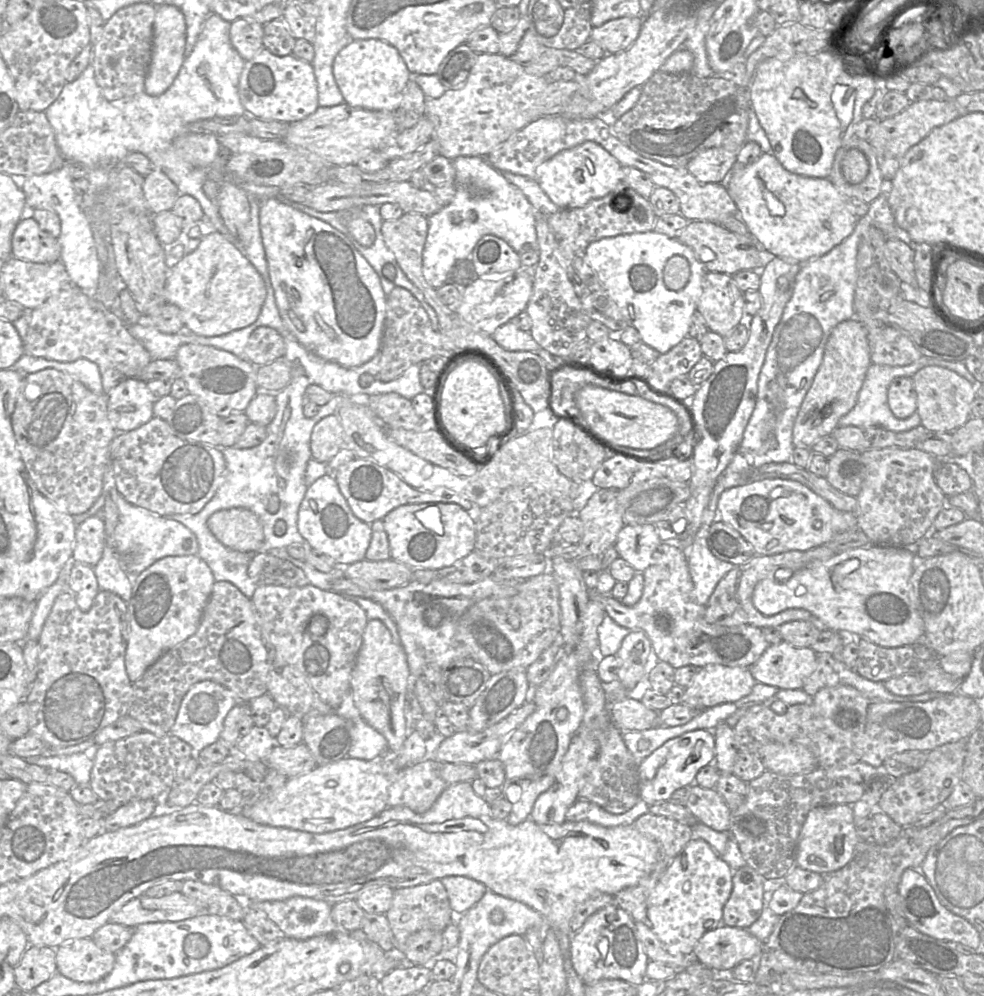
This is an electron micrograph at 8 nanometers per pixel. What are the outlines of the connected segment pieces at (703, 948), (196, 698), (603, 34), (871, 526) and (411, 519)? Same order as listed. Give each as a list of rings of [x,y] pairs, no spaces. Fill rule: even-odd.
[[[720,924],[716,929],[706,931],[694,947],[693,955],[696,961],[716,973],[727,974],[744,960],[760,955],[763,942],[753,936],[747,929]]]
[[[204,680],[193,684],[180,704],[170,736],[187,742],[195,753],[213,744],[220,738],[224,719],[232,707],[239,702],[236,695],[223,685],[212,680]]]
[[[621,17],[593,27],[590,39],[598,43],[607,54],[614,54],[629,48],[640,34],[644,18]]]
[[[884,448],[862,452],[866,477],[862,489],[856,496],[855,516],[860,528],[873,545],[890,545],[914,548],[920,539],[930,534],[938,513],[946,506],[946,496],[935,482],[938,460],[917,448]]]
[[[455,503],[405,504],[391,510],[382,521],[389,541],[390,558],[413,570],[446,568],[475,550],[474,513]]]

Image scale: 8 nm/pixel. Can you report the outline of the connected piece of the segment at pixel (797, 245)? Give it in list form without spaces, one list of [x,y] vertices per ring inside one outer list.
[[[762,153],[754,163],[742,169],[734,170],[733,167],[732,173],[725,182],[725,187],[729,196],[737,206],[738,212],[741,215],[741,220],[746,224],[750,235],[754,238],[755,242],[761,247],[761,249],[767,251],[769,254],[774,255],[775,257],[795,261],[800,264],[825,255],[835,246],[843,242],[853,233],[857,220],[859,219],[850,210],[848,199],[835,188],[828,178],[812,178],[793,174],[787,171],[772,153]]]

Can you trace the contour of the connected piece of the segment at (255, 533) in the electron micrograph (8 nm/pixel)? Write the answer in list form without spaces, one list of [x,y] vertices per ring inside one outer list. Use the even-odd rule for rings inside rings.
[[[246,508],[223,509],[208,519],[208,528],[226,547],[241,552],[259,552],[263,527],[255,513]]]

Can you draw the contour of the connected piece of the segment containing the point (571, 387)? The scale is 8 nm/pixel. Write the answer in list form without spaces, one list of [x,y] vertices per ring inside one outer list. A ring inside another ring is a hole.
[[[570,364],[561,365],[551,370],[550,378],[552,381],[552,404],[554,409],[561,413],[576,410],[572,404],[575,401],[574,395],[578,389],[585,385],[595,385],[632,396],[638,395],[634,382],[610,382],[589,370],[577,368]],[[558,402],[563,410],[557,408]]]

